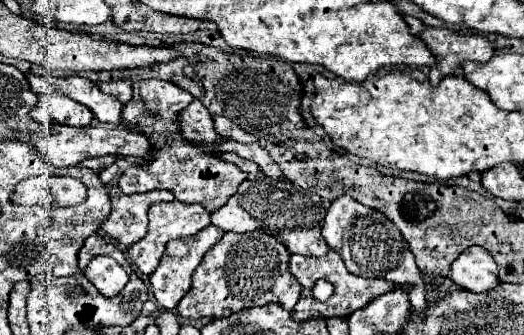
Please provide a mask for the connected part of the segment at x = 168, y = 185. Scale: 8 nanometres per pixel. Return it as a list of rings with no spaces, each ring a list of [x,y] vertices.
[[[161,79],[133,83],[133,99],[129,101],[129,105],[123,107],[121,119],[123,125],[137,127],[137,131],[149,139],[151,159],[145,165],[129,167],[127,171],[123,171],[123,175],[119,177],[119,189],[125,195],[143,193],[151,189],[167,189],[175,193],[177,201],[199,203],[209,213],[213,213],[229,201],[237,187],[247,179],[247,175],[241,173],[241,169],[221,161],[219,157],[201,151],[181,135],[179,113],[185,109],[185,105],[189,105],[189,101],[193,101],[193,95]]]

